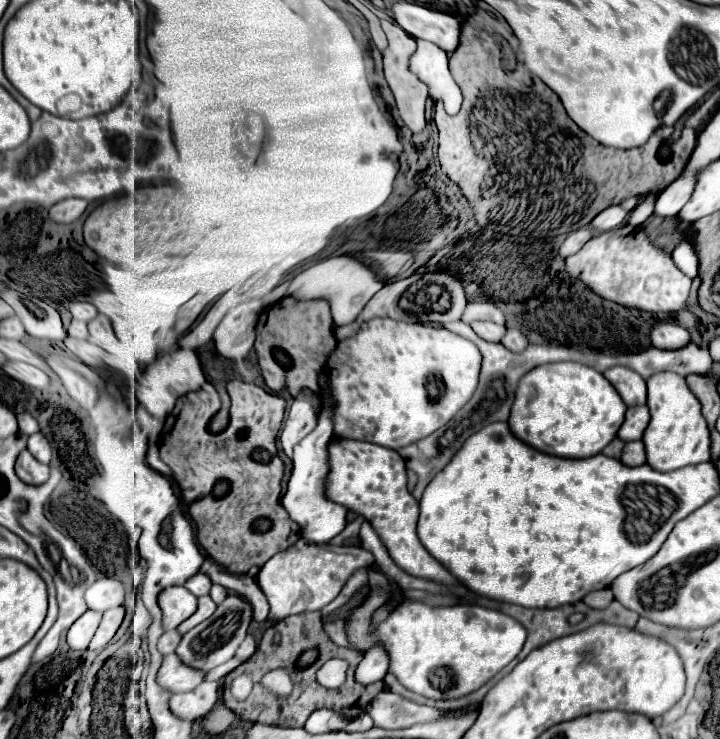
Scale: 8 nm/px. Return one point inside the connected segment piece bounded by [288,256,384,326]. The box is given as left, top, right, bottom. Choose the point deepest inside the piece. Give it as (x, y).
(346, 284)

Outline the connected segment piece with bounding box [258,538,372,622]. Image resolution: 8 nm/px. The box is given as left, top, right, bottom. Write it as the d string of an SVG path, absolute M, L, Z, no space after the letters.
M300 538L298 544L272 556L258 574L258 584L270 602L270 620L278 622L280 618L326 606L338 596L350 574L368 564L372 564L372 554L360 546L310 544Z

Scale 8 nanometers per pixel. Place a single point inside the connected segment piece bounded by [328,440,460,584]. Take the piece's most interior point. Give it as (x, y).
(370, 480)

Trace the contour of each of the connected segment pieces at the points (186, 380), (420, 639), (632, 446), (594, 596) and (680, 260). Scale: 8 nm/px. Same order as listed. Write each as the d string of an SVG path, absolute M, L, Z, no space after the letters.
M174 350L170 354L158 356L152 364L146 366L142 376L138 378L138 394L140 394L140 398L144 398L142 404L146 406L146 410L152 416L164 418L166 414L172 412L178 396L200 390L200 386L204 382L206 382L206 378L204 378L204 372L200 368L196 352L194 350Z
M370 588L362 598L362 602L346 616L346 628L344 628L346 640L360 654L366 654L374 646L382 646L390 656L388 672L394 674L398 682L410 692L430 700L446 700L446 698L454 700L482 688L492 676L496 676L506 664L510 664L520 654L522 644L526 640L526 630L522 628L522 624L518 624L518 620L498 610L484 608L484 606L470 606L470 604L430 606L410 598L402 598L402 604L396 606L382 624L372 628L372 614L386 600L390 600L390 590Z
M626 442L620 460L628 466L642 466L646 464L646 452L644 452L644 444L638 442Z
M604 588L604 590L596 590L596 592L590 592L586 594L584 602L592 608L606 608L612 600L612 590L610 588Z
M682 240L682 244L678 244L672 252L672 260L674 264L686 272L686 276L694 278L698 274L698 256L690 244L690 240Z

